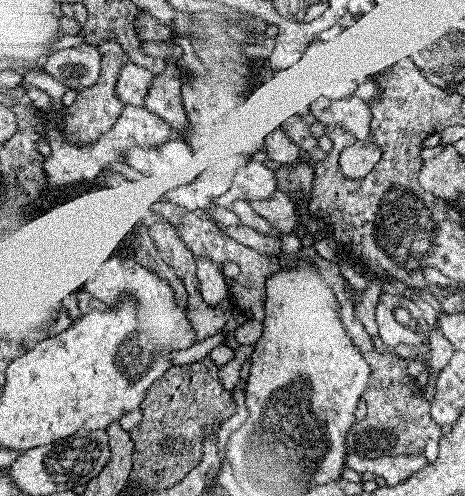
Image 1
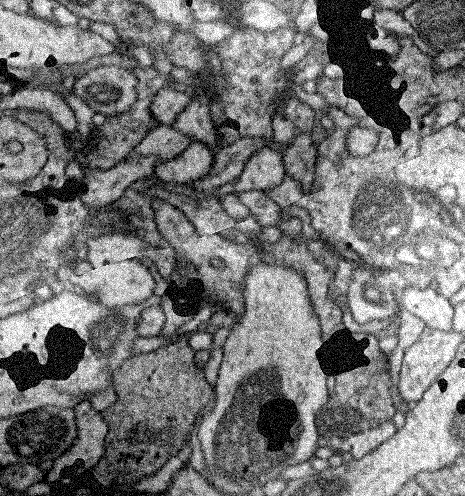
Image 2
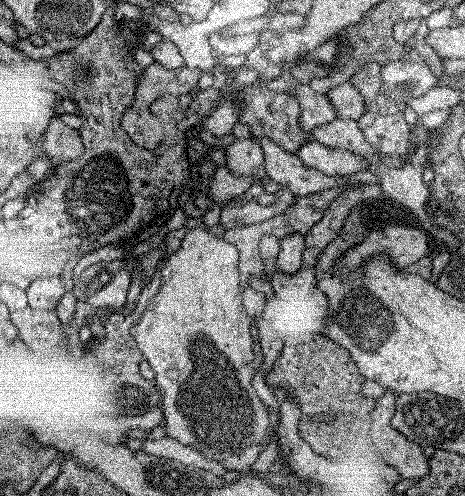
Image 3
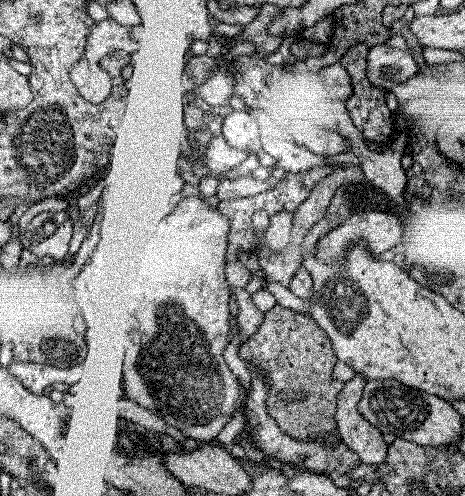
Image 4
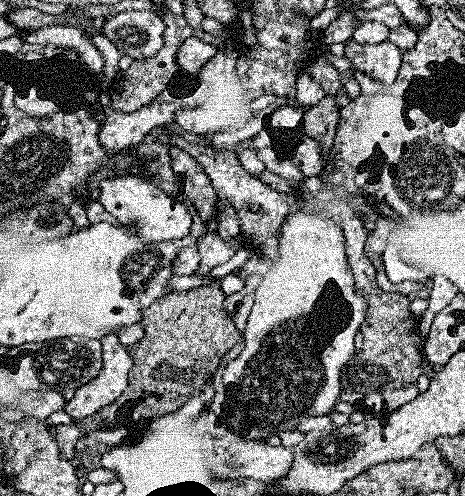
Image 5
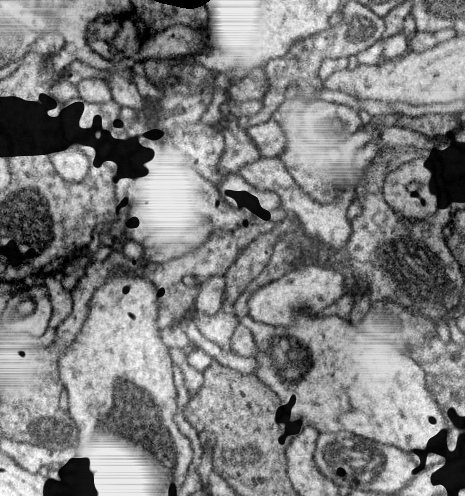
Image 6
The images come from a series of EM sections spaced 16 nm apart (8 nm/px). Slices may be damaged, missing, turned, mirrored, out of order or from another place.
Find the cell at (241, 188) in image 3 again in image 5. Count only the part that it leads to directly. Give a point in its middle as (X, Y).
(305, 155)

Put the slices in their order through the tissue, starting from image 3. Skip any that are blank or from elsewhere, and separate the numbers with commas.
3, 4, 1, 6, 5, 2

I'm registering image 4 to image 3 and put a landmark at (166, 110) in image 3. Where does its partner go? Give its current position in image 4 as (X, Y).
(116, 66)

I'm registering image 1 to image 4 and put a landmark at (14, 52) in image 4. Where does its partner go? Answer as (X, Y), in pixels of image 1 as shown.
(439, 139)

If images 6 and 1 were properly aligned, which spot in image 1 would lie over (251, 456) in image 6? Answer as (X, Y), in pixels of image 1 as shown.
(166, 446)

